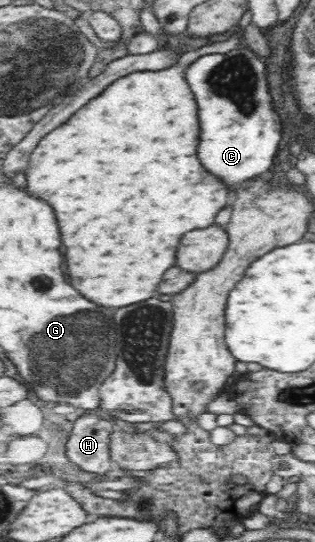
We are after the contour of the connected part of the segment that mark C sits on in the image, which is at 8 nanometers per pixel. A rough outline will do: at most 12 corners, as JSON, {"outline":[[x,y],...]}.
{"outline":[[203,55],[184,74],[201,161],[233,191],[281,143],[263,59]]}

